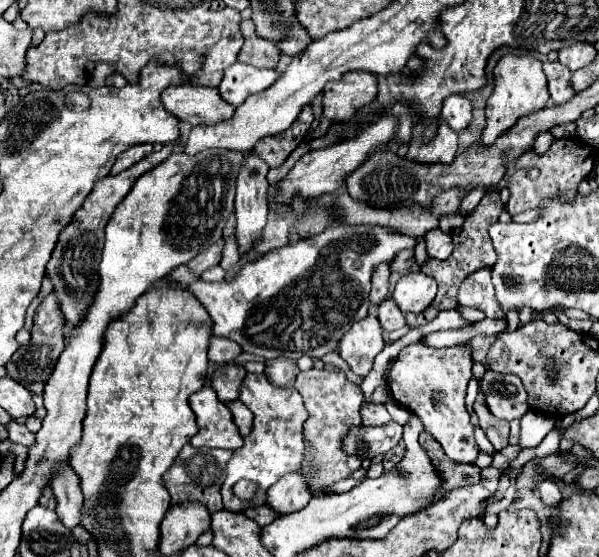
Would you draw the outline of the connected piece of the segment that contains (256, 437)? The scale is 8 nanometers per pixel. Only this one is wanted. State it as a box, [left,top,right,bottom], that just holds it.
[222,374,308,512]

